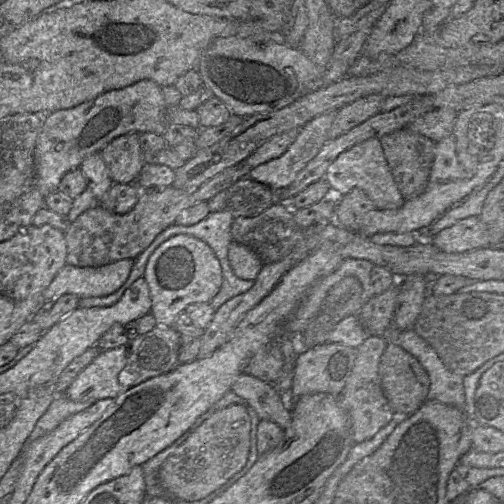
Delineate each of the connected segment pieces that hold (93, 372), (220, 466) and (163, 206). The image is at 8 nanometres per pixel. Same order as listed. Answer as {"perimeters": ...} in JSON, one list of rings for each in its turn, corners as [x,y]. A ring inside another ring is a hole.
{"perimeters":[[[[156,325],[151,331],[98,356],[74,379],[64,394],[72,401],[117,398],[132,387],[173,370],[178,364],[181,335],[174,327]]],[[[234,404],[204,421],[161,465],[161,484],[175,497],[193,502],[224,485],[246,464],[250,451],[251,419],[245,404]]],[[[244,160],[224,169],[195,190],[183,191],[172,185],[142,190],[135,206],[125,214],[115,214],[99,204],[93,205],[72,221],[65,231],[66,264],[75,267],[100,267],[122,259],[135,259],[159,233],[175,223],[183,210],[198,202],[207,202],[239,179],[247,177],[250,170]]]]}

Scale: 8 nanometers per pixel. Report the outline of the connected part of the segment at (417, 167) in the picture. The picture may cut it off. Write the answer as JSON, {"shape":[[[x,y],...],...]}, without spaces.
{"shape":[[[409,129],[395,131],[380,140],[389,169],[400,193],[406,199],[417,197],[423,193],[435,157],[436,142]]]}

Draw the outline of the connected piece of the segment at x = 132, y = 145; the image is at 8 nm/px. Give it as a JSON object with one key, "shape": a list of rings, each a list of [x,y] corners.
{"shape":[[[132,132],[116,137],[99,153],[114,183],[135,183],[144,165],[139,133]]]}

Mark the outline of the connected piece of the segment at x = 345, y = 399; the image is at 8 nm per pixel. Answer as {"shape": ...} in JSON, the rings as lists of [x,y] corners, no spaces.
{"shape":[[[370,335],[357,348],[352,373],[339,396],[341,405],[344,406],[350,415],[352,436],[355,443],[361,443],[373,438],[392,421],[395,414],[384,395],[379,376],[380,361],[389,344],[385,337]]]}

